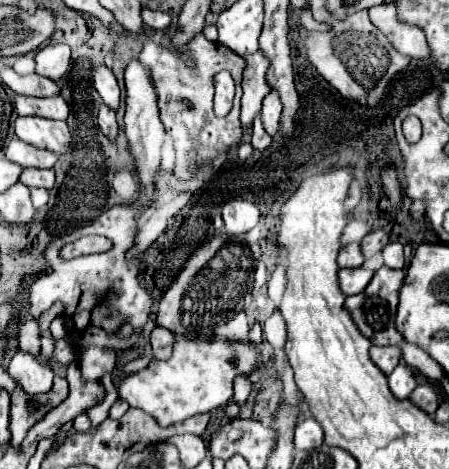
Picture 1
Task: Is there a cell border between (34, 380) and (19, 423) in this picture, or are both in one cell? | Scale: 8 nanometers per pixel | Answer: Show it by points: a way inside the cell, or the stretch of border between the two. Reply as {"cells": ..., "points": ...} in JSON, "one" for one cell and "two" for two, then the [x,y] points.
{"cells":"two","points":[[15,380],[20,382],[20,385],[28,395],[41,395],[42,393],[48,393],[52,389],[53,380],[57,376]]}

